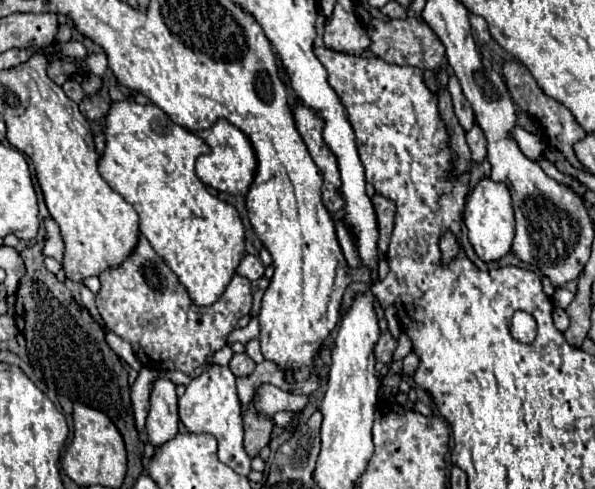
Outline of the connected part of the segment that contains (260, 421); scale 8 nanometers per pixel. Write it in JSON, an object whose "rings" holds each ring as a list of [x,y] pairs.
{"rings":[[[254,404],[244,416],[244,450],[250,458],[258,456],[258,452],[270,444],[270,432],[274,422],[256,412]]]}

